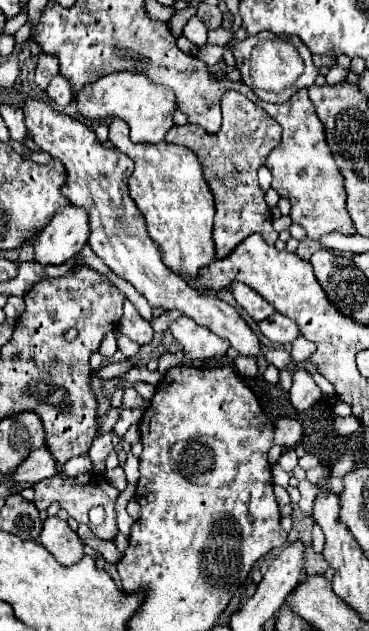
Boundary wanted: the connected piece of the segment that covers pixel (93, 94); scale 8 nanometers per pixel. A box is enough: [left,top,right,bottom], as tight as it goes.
[77,72,175,144]

